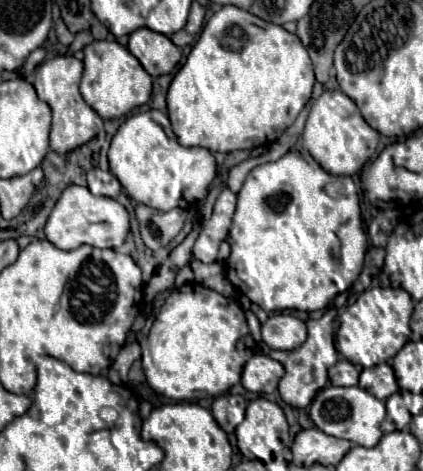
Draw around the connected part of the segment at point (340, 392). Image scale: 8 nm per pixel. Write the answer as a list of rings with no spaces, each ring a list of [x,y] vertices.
[[[326,387],[322,391],[318,391],[318,395],[314,397],[312,405],[310,405],[310,417],[314,421],[314,425],[324,431],[326,435],[332,437],[340,437],[340,439],[348,439],[354,445],[362,445],[362,447],[374,447],[380,437],[380,423],[386,417],[386,407],[382,401],[378,401],[374,395],[370,395],[366,389],[362,387]]]

